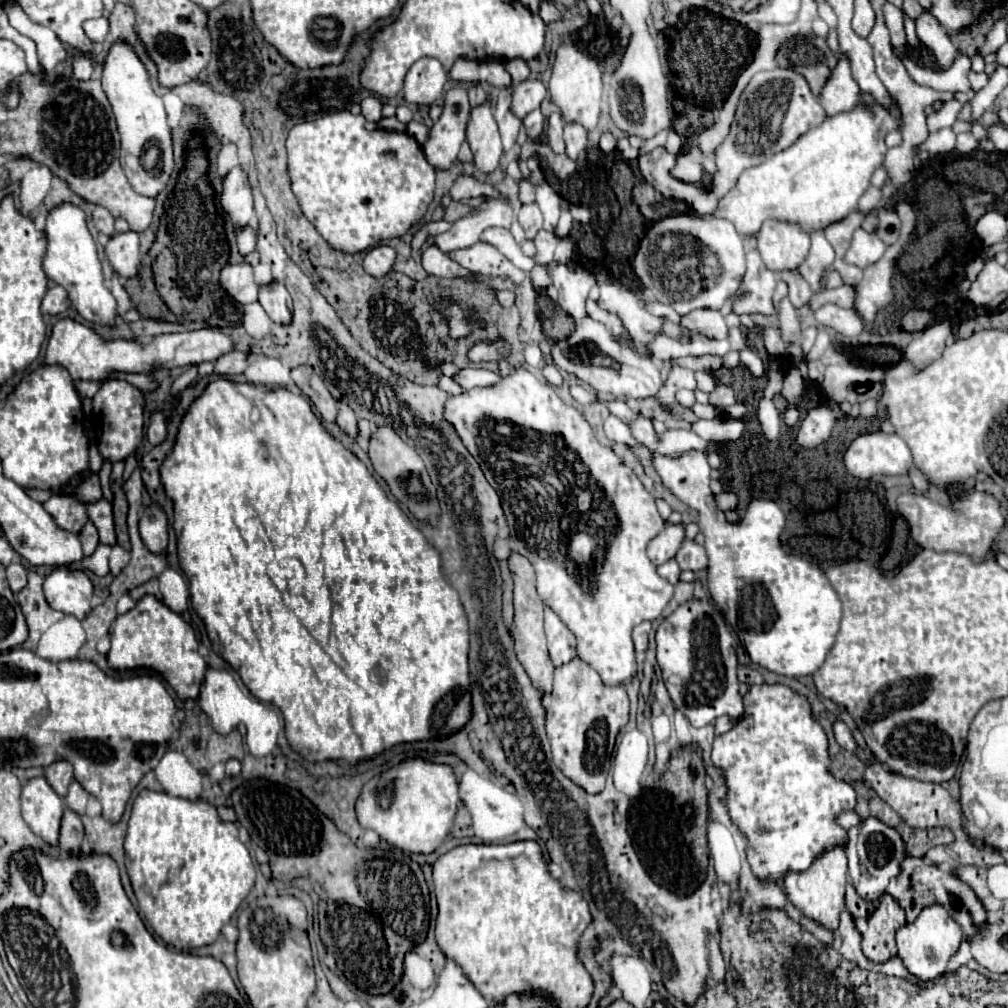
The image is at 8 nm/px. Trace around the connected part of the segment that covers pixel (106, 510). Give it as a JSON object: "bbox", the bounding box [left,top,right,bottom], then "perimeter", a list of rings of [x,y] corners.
{"bbox":[88,498,116,544],"perimeter":[[[100,498],[96,502],[88,504],[88,518],[94,522],[100,534],[102,544],[116,544],[114,536],[114,520],[112,520],[112,504],[106,498]]]}

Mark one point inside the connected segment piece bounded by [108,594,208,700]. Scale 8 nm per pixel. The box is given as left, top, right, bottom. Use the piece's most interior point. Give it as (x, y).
(150, 635)

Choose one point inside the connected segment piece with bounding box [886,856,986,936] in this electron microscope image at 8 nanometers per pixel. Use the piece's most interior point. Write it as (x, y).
(920, 883)

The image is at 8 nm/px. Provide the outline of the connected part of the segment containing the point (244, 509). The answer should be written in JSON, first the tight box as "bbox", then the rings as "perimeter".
{"bbox":[160,378,470,764],"perimeter":[[[228,378],[210,382],[182,416],[172,452],[160,466],[160,480],[166,496],[174,504],[178,558],[189,585],[191,606],[204,620],[212,648],[240,674],[254,698],[282,710],[288,742],[302,758],[312,762],[332,758],[340,764],[350,764],[372,758],[400,742],[444,738],[470,720],[468,620],[458,592],[440,572],[438,550],[410,522],[400,506],[386,496],[364,462],[322,426],[304,396],[286,388],[266,390],[250,382],[234,382]]]}

